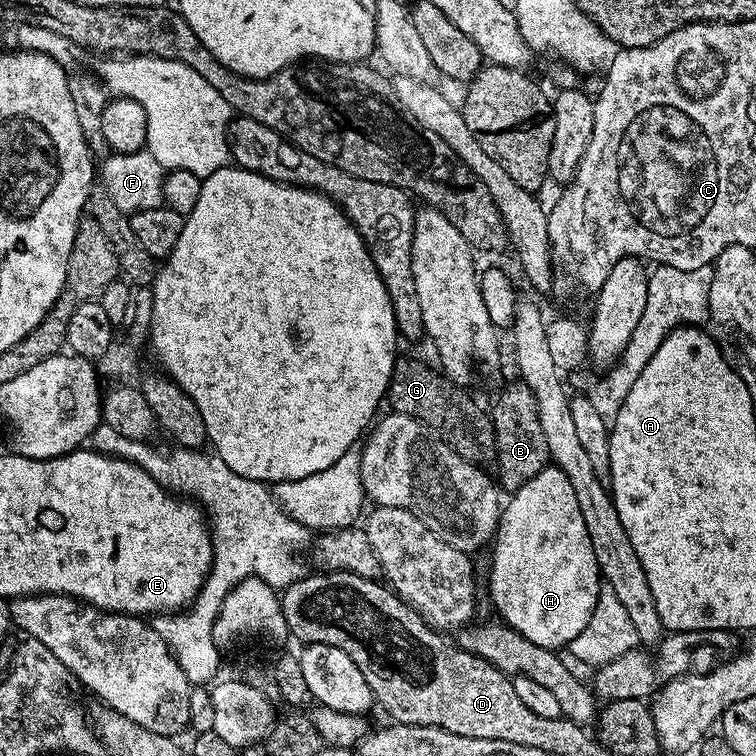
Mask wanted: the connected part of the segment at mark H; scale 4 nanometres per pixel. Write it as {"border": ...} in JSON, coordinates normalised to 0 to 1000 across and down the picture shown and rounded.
{"border":[[[718,619],[706,627],[706,632],[701,632],[701,638],[696,638],[696,643],[671,657],[649,725],[651,754],[646,765],[646,783],[661,813],[657,816],[690,839],[690,844],[706,849],[706,854],[750,858],[753,849],[775,833],[780,812],[786,812],[796,763],[791,738],[786,738],[786,722],[780,722],[780,706],[775,706],[775,690],[770,690],[765,657],[754,643],[754,632],[749,632],[741,619]]]}

